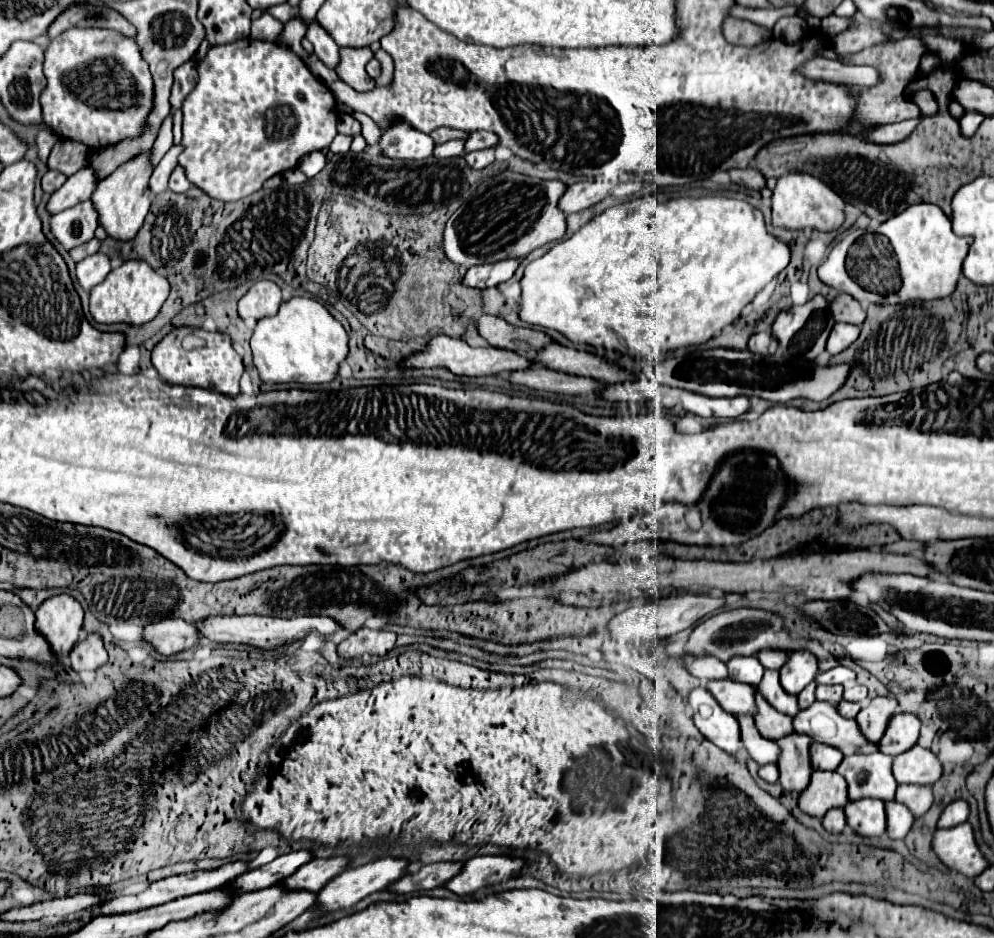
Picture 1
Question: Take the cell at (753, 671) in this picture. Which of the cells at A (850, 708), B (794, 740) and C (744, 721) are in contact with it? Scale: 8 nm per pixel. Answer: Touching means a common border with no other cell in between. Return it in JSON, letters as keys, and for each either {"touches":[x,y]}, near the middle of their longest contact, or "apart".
{"A":"apart","B":"apart","C":"apart"}

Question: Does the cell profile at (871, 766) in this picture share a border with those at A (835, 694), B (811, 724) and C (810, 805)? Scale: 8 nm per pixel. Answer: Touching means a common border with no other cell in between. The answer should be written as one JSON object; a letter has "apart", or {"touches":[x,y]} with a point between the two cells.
{"A":"apart","B":{"touches":[860,753]},"C":{"touches":[846,783]}}

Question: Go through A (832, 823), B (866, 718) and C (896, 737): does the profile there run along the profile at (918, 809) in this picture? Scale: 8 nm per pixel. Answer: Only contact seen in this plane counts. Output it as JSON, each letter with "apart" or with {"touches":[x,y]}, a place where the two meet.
{"A":"apart","B":"apart","C":"apart"}

